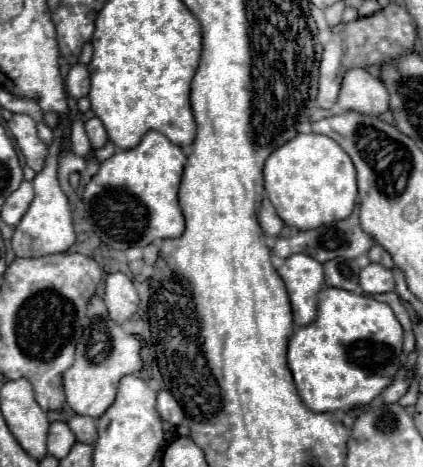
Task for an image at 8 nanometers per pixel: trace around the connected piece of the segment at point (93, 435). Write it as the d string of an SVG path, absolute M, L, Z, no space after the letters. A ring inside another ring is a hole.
M74 416L70 422L68 422L70 430L74 432L76 440L82 442L82 444L94 444L96 438L98 438L98 432L96 432L96 422L88 416Z

